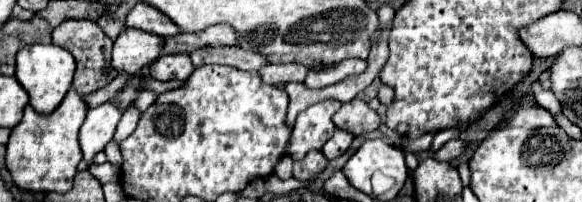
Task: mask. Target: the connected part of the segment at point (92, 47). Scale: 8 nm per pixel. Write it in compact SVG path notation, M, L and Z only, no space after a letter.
M71 19L71 21L61 23L53 31L53 43L67 49L77 61L77 71L75 71L75 79L73 79L73 87L75 87L77 93L89 95L89 93L109 85L117 77L117 71L111 67L113 41L101 31L101 27L95 21L75 21L75 19Z

